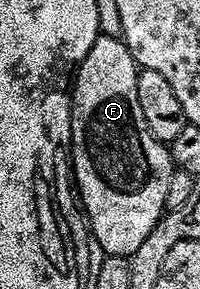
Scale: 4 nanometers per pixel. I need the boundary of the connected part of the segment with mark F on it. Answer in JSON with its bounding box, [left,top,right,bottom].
[70,35,174,257]

